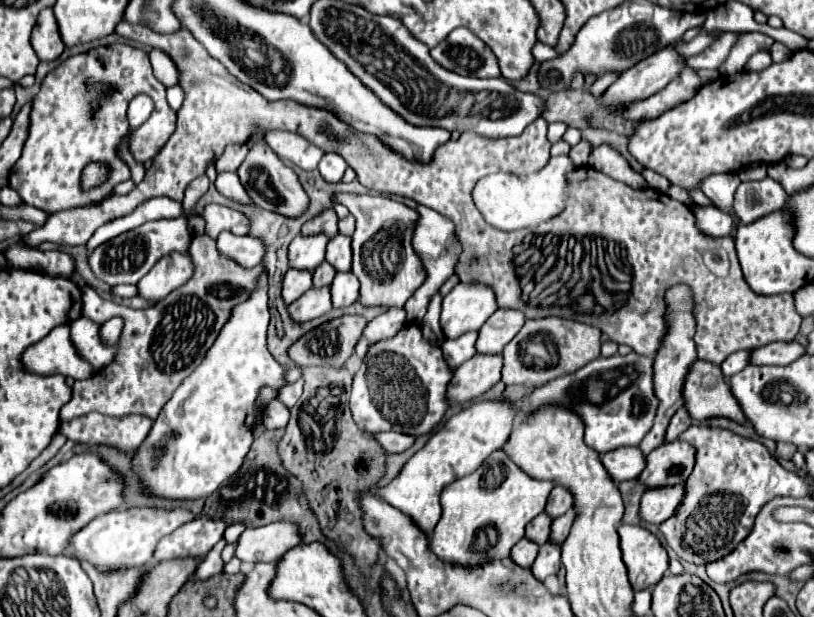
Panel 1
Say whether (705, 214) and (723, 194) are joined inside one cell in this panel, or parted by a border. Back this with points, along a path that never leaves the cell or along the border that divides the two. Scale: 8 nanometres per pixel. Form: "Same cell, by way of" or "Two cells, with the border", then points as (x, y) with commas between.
Two cells, with the border (711, 204), (714, 204), (716, 207), (718, 207), (718, 209), (721, 209), (722, 211), (729, 213), (733, 217), (734, 233)

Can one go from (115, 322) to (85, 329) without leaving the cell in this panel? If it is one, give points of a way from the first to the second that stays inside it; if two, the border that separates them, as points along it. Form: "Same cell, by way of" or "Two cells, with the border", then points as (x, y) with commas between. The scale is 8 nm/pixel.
Two cells, with the border (100, 326), (99, 336), (101, 336), (102, 343), (106, 344), (107, 346), (114, 346), (115, 344), (117, 344)

